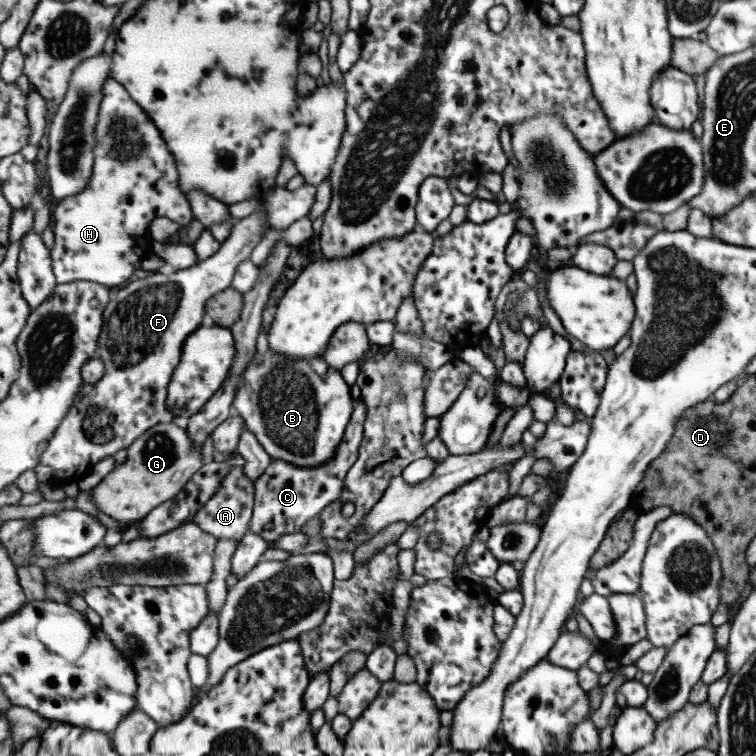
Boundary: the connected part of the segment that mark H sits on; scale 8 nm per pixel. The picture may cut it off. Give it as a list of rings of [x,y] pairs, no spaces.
[[[113,78],[105,83],[103,102],[95,127],[95,164],[92,178],[86,190],[67,199],[59,199],[52,214],[52,229],[55,236],[52,248],[52,264],[58,284],[89,280],[109,287],[127,284],[133,272],[141,269],[141,263],[153,254],[151,222],[165,216],[181,226],[189,226],[196,219],[190,200],[182,192],[177,172],[177,160],[167,150],[159,128],[143,112],[143,108],[131,98],[123,84]]]

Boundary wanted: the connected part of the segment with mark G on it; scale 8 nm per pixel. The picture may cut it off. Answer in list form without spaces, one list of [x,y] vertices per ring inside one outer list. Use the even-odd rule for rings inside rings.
[[[161,423],[149,429],[127,449],[127,458],[92,490],[99,510],[122,525],[142,522],[149,513],[176,498],[193,476],[203,468],[201,446],[196,446],[190,431],[175,424]]]

